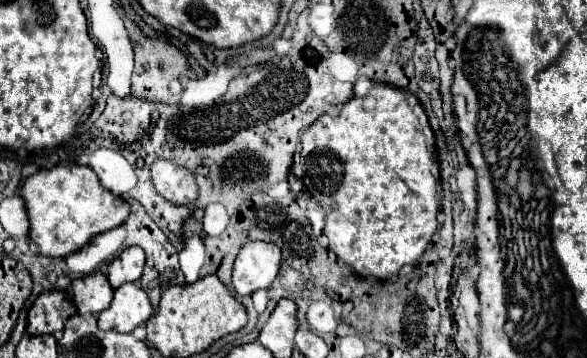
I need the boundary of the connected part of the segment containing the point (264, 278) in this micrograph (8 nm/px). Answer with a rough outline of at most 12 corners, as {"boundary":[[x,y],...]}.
{"boundary":[[246,243],[234,263],[240,297],[268,289],[280,247]]}

